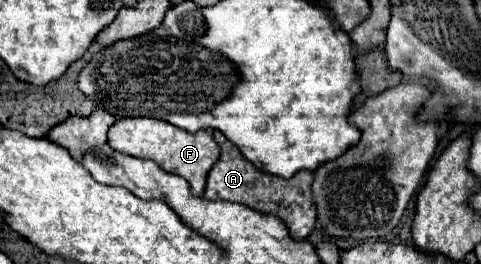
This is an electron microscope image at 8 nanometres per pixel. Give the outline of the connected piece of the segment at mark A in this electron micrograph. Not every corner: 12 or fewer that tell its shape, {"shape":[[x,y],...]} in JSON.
{"shape":[[219,130],[203,196],[273,214],[293,240],[317,218],[313,172],[289,180],[245,160]]}

